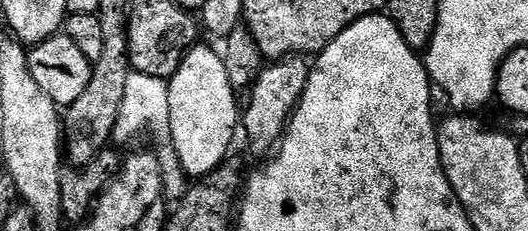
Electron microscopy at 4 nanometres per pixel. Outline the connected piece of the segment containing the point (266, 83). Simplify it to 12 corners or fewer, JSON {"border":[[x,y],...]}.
{"border":[[304,56],[266,64],[248,90],[243,131],[280,142],[307,87]]}

